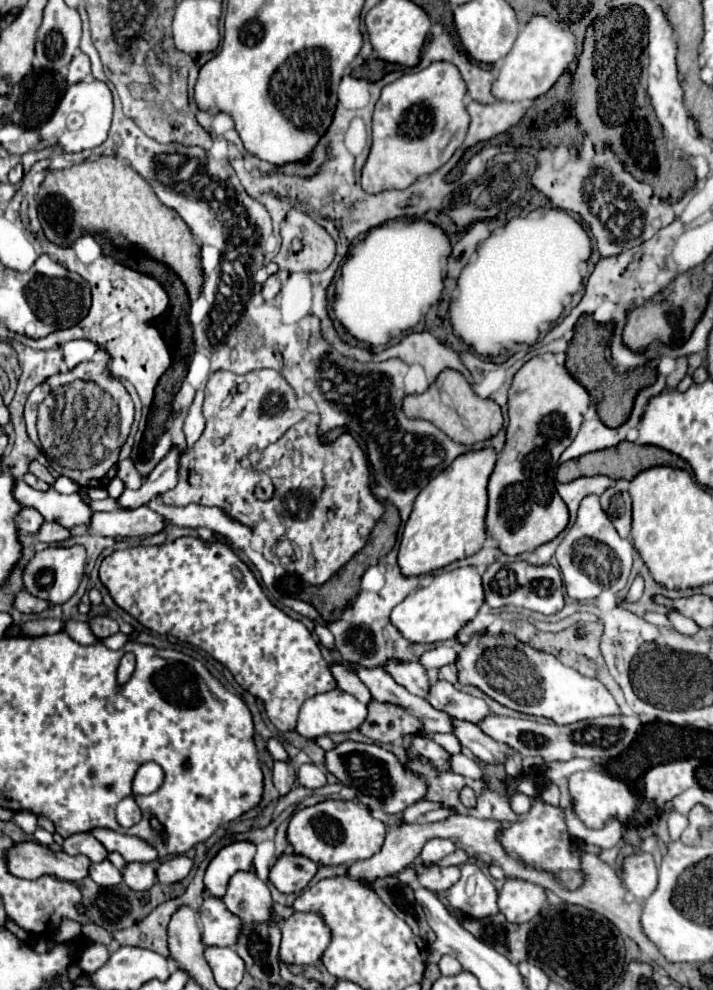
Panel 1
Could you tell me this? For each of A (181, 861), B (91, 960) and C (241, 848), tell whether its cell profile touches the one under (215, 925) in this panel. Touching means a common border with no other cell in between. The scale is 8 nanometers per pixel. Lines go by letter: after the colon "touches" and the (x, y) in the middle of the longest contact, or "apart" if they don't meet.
A: apart
B: apart
C: touches (213, 896)

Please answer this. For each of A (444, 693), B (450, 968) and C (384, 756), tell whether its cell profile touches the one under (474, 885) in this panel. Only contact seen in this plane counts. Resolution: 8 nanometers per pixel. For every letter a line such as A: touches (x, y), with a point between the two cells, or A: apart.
A: apart
B: apart
C: apart

